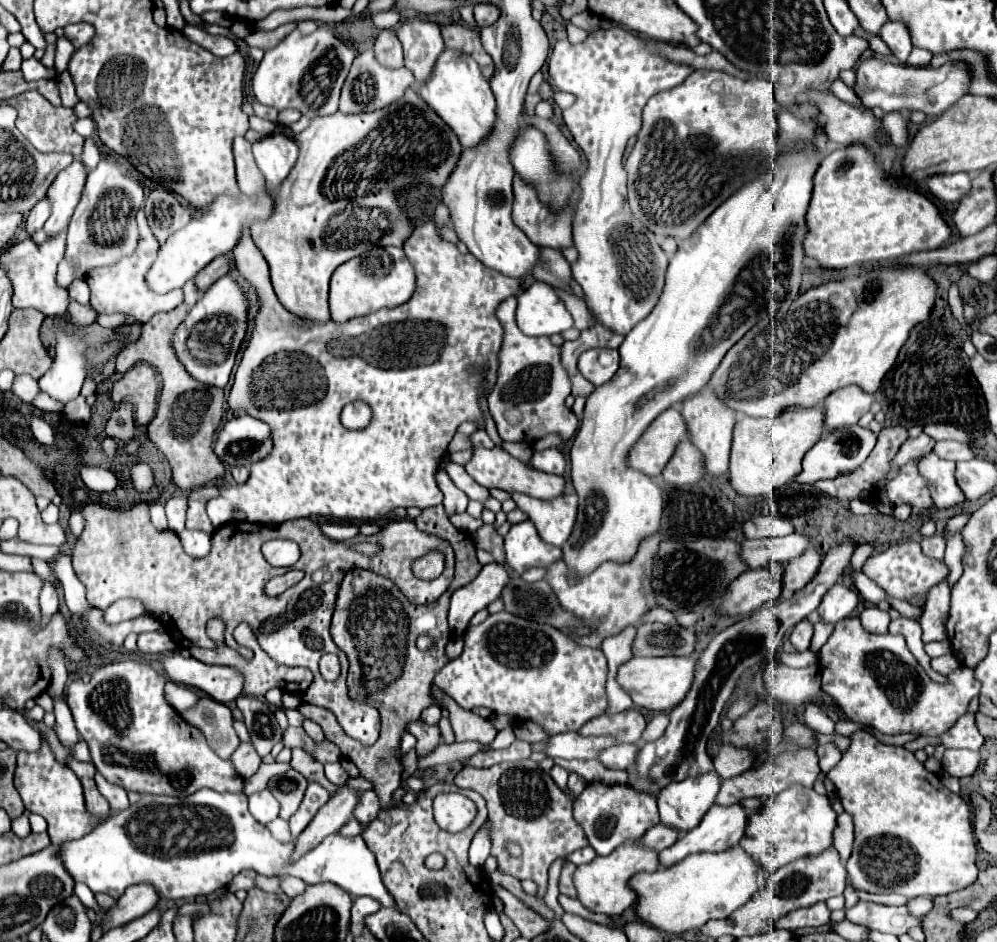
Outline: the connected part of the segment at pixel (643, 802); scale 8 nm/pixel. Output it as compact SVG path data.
M590 783L574 801L574 819L584 829L592 849L598 855L608 855L618 845L638 841L650 827L660 823L656 799L652 795L636 793L624 785Z

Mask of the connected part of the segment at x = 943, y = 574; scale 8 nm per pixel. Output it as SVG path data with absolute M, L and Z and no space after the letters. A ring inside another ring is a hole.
M898 541L892 543L886 551L872 555L866 565L864 565L864 573L886 591L888 597L892 599L902 599L902 601L912 601L914 597L926 599L928 591L932 587L936 587L938 583L946 581L948 577L948 567L944 561L940 559L930 559L922 553L922 547L918 541Z

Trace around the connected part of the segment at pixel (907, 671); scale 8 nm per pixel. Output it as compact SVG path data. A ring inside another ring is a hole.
M852 615L836 623L830 639L820 649L820 673L824 691L828 691L828 695L852 721L872 725L884 735L900 735L900 733L910 733L916 737L942 735L968 711L970 699L980 693L980 683L974 679L974 671L970 667L962 665L950 673L948 683L936 683L928 677L924 667L908 651L902 635L868 633L862 629L858 615Z

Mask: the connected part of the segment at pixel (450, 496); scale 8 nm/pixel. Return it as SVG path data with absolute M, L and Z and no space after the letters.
M438 473L436 475L438 487L444 493L444 509L446 513L464 513L468 507L468 495L464 491L460 491L452 479L448 477L448 473Z

